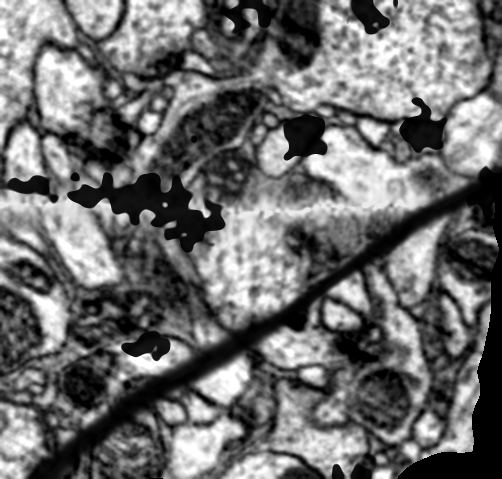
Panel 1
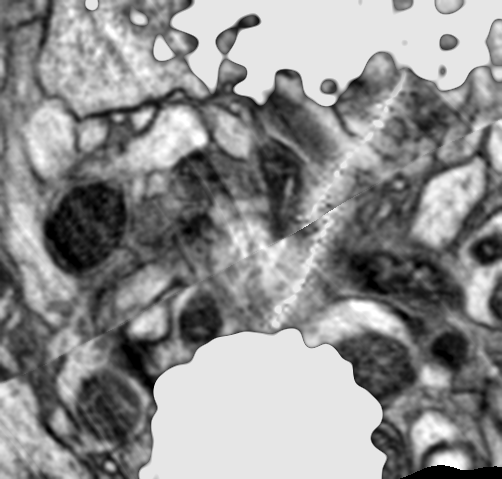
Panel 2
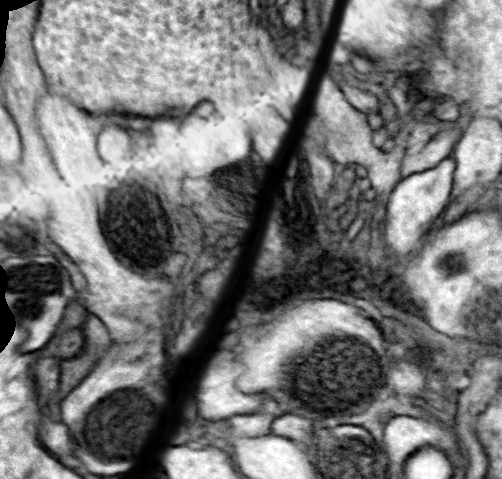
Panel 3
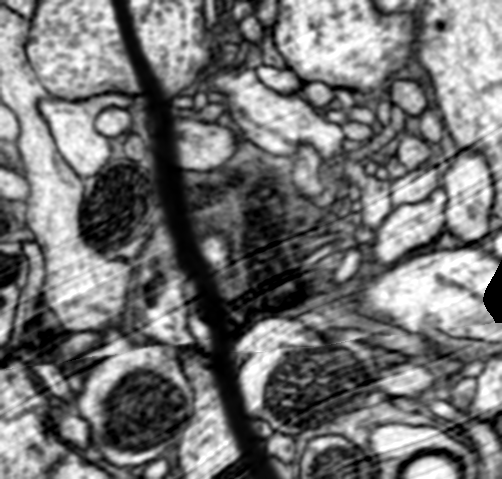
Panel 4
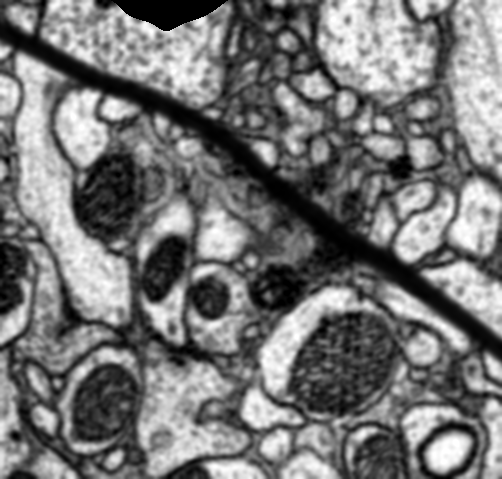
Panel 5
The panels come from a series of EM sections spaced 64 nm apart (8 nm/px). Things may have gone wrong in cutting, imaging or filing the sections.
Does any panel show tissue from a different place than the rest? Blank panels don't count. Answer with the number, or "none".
none

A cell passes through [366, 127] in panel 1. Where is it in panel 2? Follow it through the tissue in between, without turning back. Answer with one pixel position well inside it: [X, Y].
[141, 118]

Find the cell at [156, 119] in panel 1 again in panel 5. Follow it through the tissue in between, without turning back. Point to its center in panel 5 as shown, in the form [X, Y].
[389, 149]

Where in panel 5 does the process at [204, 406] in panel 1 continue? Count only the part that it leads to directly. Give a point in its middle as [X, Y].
[277, 444]

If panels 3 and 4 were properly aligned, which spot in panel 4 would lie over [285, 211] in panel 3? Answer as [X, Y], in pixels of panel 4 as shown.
[249, 230]

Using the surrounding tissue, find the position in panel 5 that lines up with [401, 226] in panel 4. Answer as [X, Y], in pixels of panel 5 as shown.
[410, 237]

